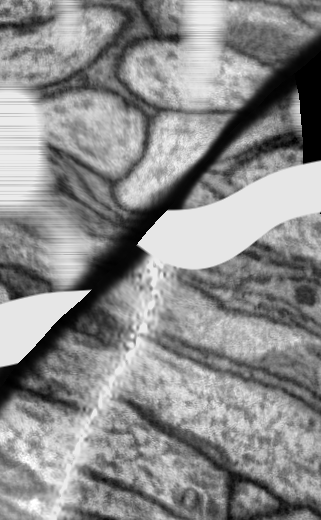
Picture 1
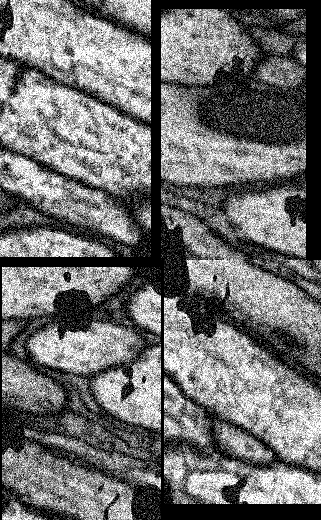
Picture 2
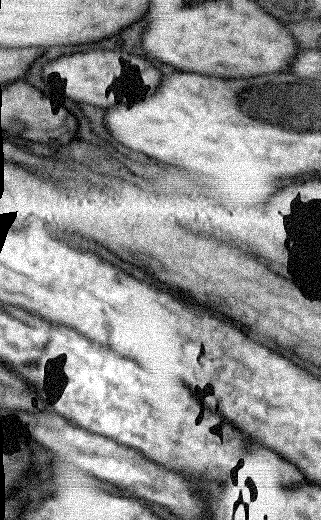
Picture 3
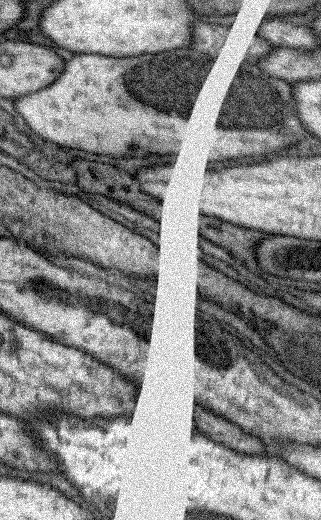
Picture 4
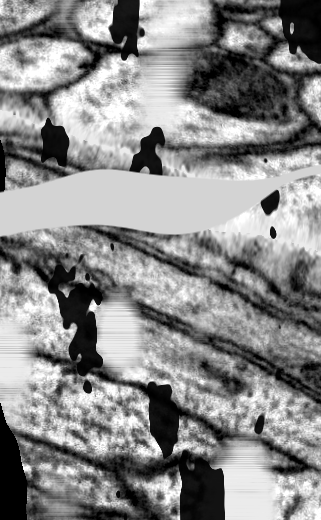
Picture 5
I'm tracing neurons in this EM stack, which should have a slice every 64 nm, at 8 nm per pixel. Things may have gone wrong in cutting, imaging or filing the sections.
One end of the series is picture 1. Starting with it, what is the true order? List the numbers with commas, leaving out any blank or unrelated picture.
1, 3, 2, 5, 4

